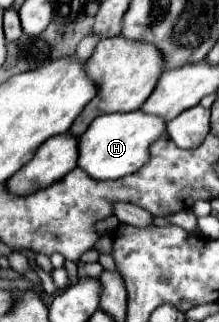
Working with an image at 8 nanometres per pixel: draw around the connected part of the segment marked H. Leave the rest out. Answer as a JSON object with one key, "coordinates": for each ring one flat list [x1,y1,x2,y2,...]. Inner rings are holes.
{"coordinates":[[141,111,133,113,111,113,99,115,79,137,79,159,81,167,91,179,119,179,139,171,149,161,149,145,165,131,165,121,155,115,145,115]]}

